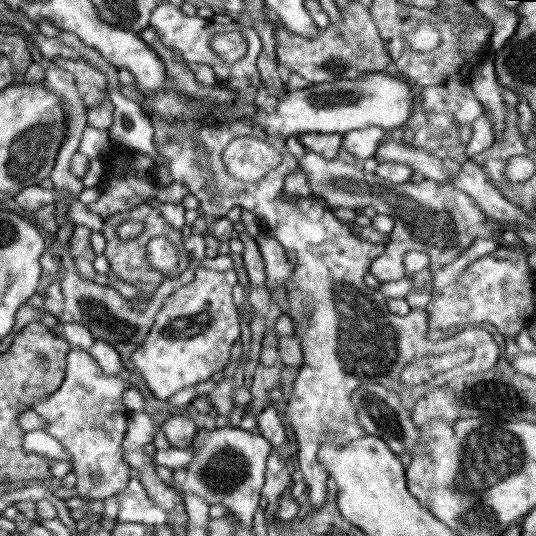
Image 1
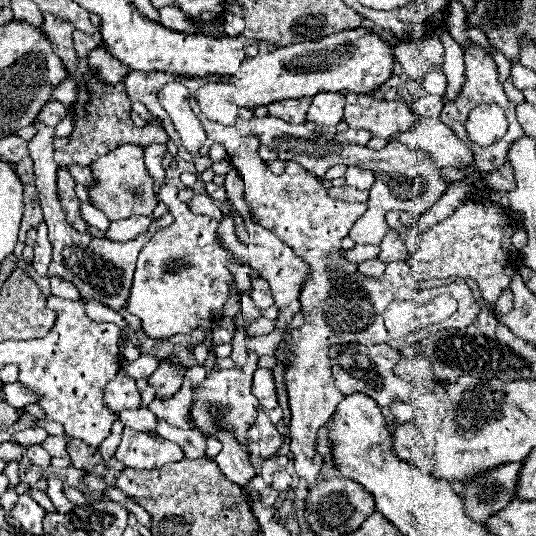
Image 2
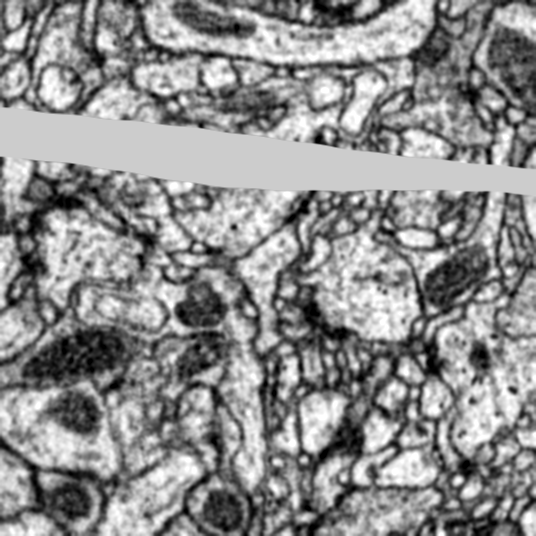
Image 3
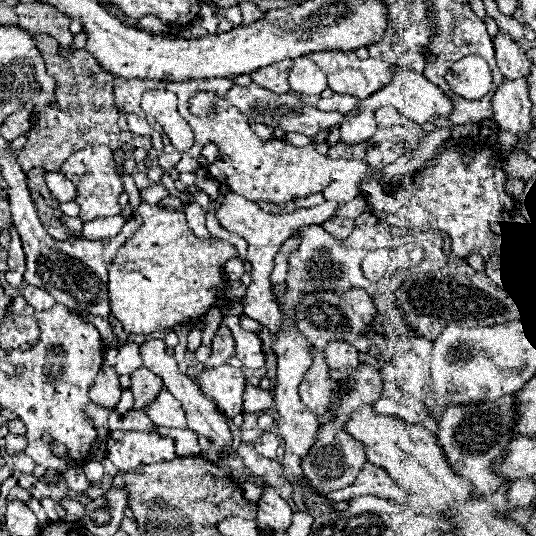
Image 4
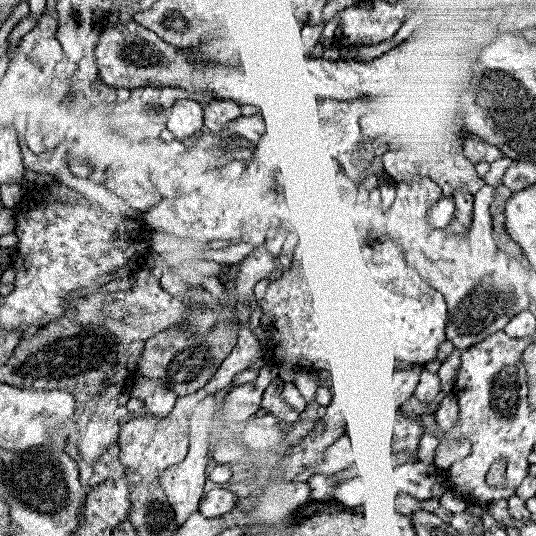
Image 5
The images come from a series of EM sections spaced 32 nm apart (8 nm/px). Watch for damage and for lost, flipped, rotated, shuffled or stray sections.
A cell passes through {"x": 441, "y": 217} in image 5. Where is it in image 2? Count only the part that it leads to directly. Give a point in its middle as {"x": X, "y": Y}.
{"x": 80, "y": 175}

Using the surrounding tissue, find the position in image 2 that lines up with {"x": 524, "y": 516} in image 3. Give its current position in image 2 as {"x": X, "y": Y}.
{"x": 40, "y": 510}

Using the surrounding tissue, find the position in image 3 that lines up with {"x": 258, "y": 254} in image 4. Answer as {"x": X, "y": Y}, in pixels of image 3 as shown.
{"x": 264, "y": 287}

